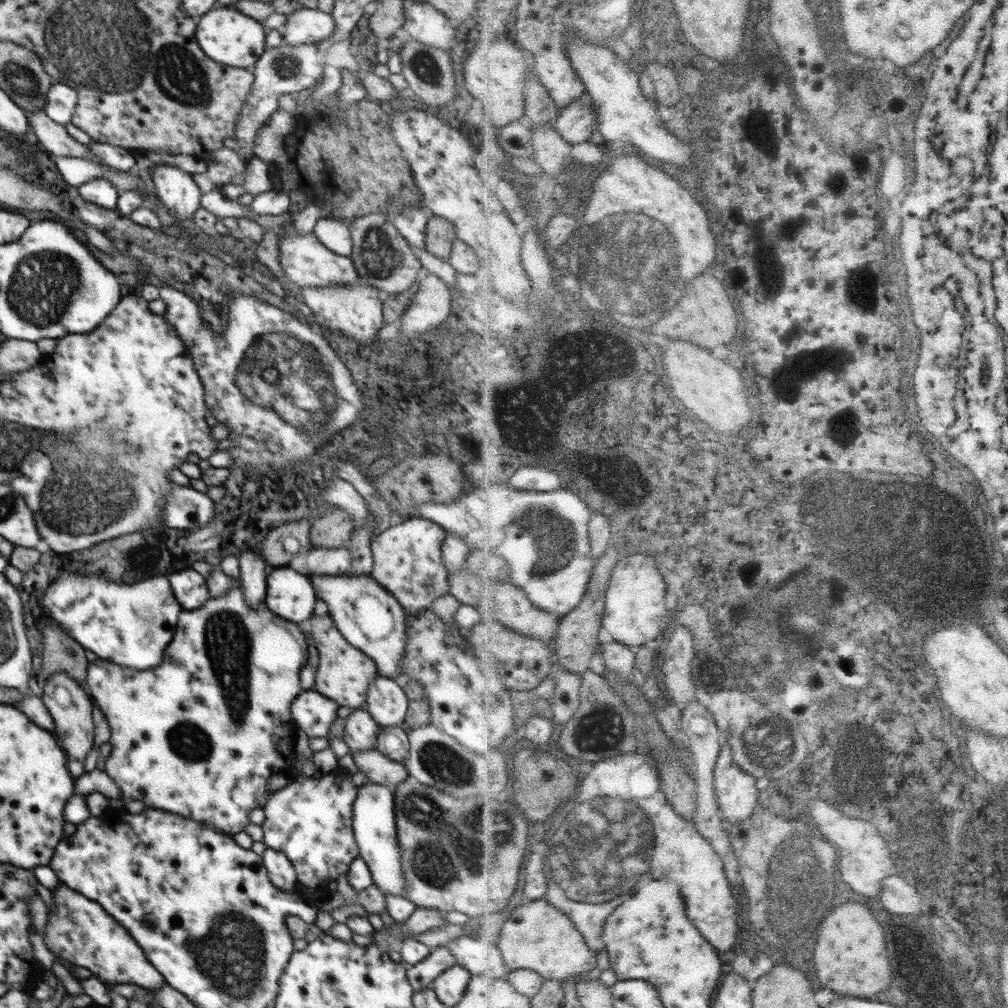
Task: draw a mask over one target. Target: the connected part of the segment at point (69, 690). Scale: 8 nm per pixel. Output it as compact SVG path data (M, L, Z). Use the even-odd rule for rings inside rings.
M66 672L49 675L42 700L55 722L56 739L68 759L83 759L94 746L93 702L86 689Z

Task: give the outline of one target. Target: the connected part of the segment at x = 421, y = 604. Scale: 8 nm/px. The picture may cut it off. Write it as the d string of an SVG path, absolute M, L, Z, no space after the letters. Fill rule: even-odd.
M410 516L394 521L372 540L373 569L369 575L397 598L406 614L429 609L436 598L461 590L461 584L451 578L443 563L441 550L446 537L447 532L435 522Z

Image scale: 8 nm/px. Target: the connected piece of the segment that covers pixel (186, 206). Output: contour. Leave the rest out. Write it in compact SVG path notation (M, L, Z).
M156 163L149 167L149 173L154 182L157 197L166 205L166 208L177 218L179 225L186 219L192 219L195 210L201 206L202 192L193 181L190 173L182 171L178 167L165 163Z

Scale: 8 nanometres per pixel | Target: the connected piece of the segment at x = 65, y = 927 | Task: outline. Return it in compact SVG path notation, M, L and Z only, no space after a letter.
M60 883L51 890L56 910L50 911L44 942L57 958L63 958L74 966L90 970L93 976L107 984L137 984L154 990L167 984L165 978L147 959L142 948L130 937L130 933L113 916L83 894Z

